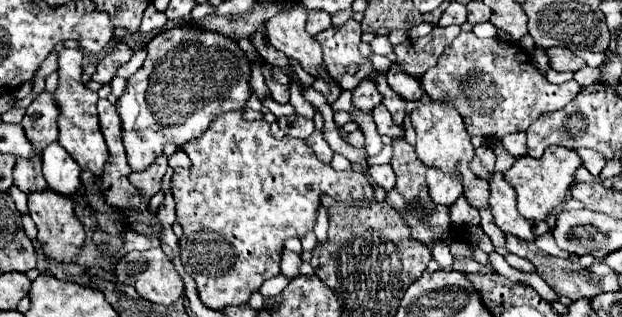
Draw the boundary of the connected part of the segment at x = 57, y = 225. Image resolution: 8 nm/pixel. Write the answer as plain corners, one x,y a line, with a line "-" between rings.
46,190
44,194
30,194
28,208
30,208
30,216
38,228
38,240
42,242
44,254
54,262
74,264
74,260
84,244
84,238
86,238
84,226
76,218
74,204
68,202
68,198
60,198
60,194
52,194
52,190

